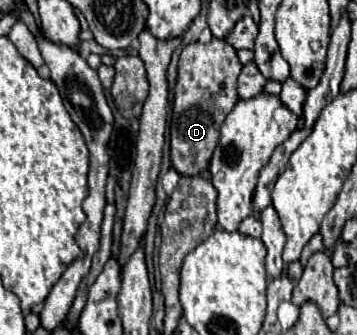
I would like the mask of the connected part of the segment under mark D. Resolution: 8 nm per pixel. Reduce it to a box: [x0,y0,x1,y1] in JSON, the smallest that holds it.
[171,38,241,176]

